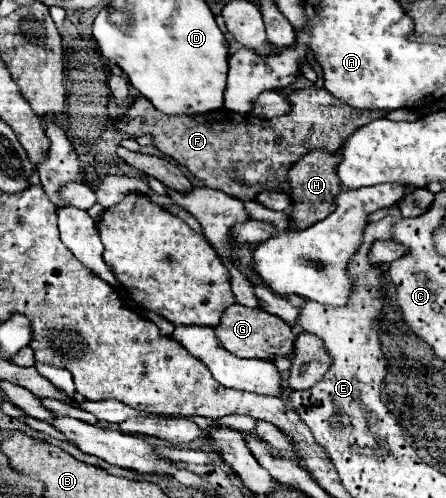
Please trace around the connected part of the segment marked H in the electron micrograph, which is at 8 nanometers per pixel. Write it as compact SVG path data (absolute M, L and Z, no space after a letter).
M312 150L308 152L304 158L300 158L290 174L288 174L288 182L290 182L290 196L294 200L292 204L292 230L302 230L306 226L312 226L320 220L324 220L330 212L334 212L334 198L338 196L338 192L342 190L342 182L336 174L336 168L340 164L340 154L330 154L326 150Z

